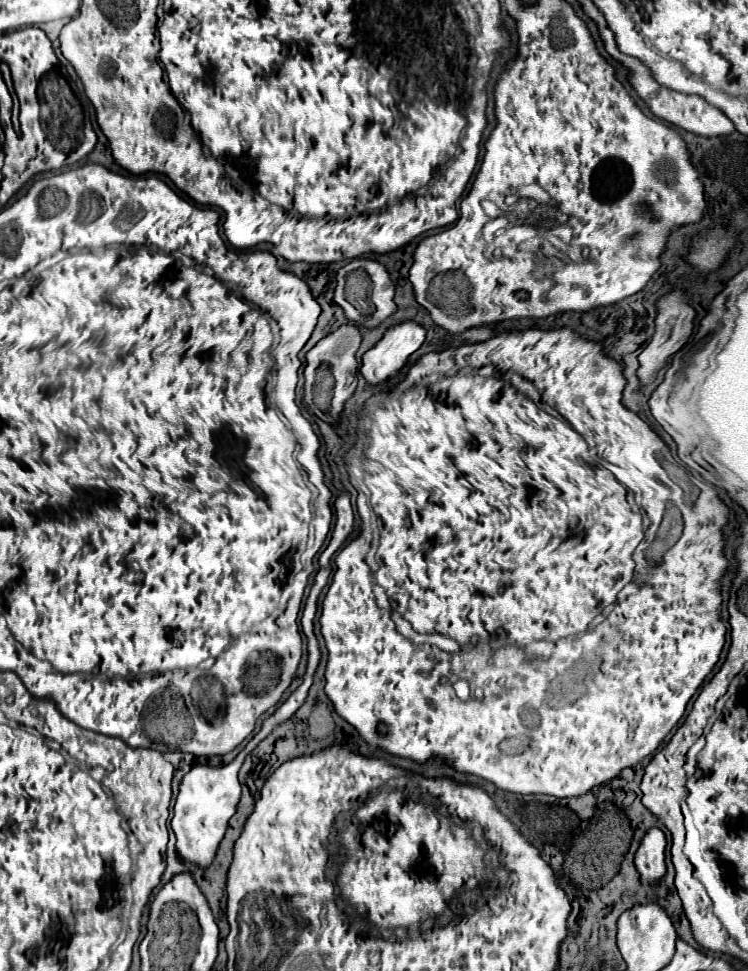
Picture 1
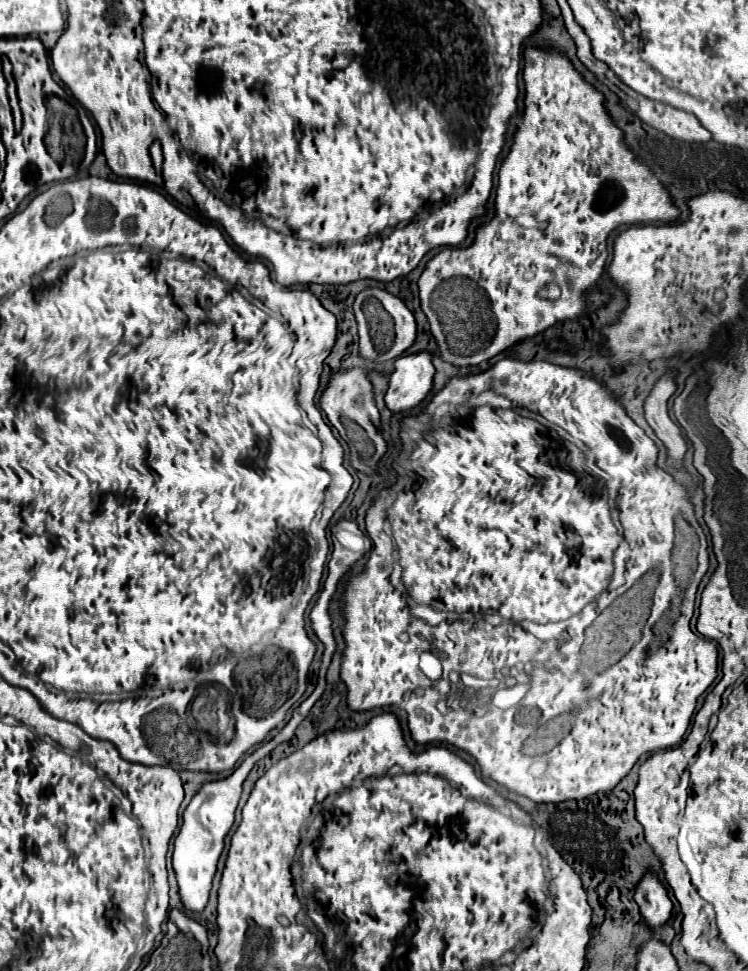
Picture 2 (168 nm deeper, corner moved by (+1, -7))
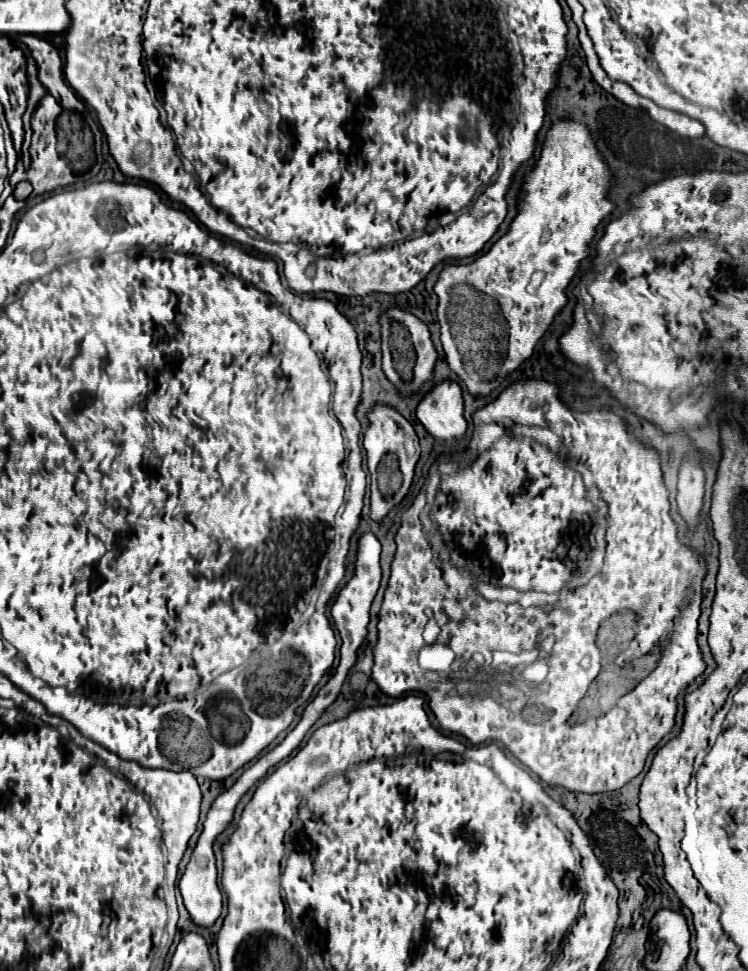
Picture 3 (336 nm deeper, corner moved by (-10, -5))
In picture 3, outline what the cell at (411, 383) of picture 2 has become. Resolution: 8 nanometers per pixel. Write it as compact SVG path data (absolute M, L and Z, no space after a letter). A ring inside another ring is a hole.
M457 382L437 384L417 406L417 418L425 430L441 442L457 442L467 432L463 396Z

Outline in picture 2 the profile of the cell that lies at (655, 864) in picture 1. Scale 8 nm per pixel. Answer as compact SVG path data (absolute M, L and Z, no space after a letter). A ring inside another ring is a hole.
M648 870L642 880L636 886L634 900L640 906L640 914L646 918L650 926L660 926L670 918L672 912L672 902L666 894L666 888L658 880L656 872Z

